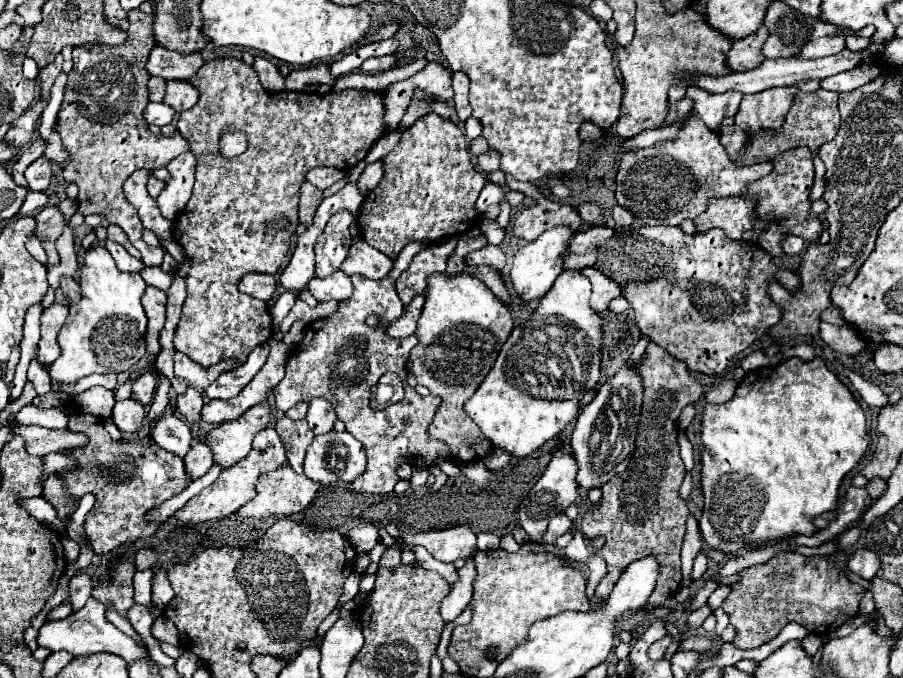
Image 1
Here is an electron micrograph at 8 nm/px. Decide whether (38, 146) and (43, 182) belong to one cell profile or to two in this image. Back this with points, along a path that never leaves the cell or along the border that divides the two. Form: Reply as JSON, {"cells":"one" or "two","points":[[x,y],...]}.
{"cells":"two","points":[[28,186],[27,180],[23,177],[26,168],[44,155]]}

